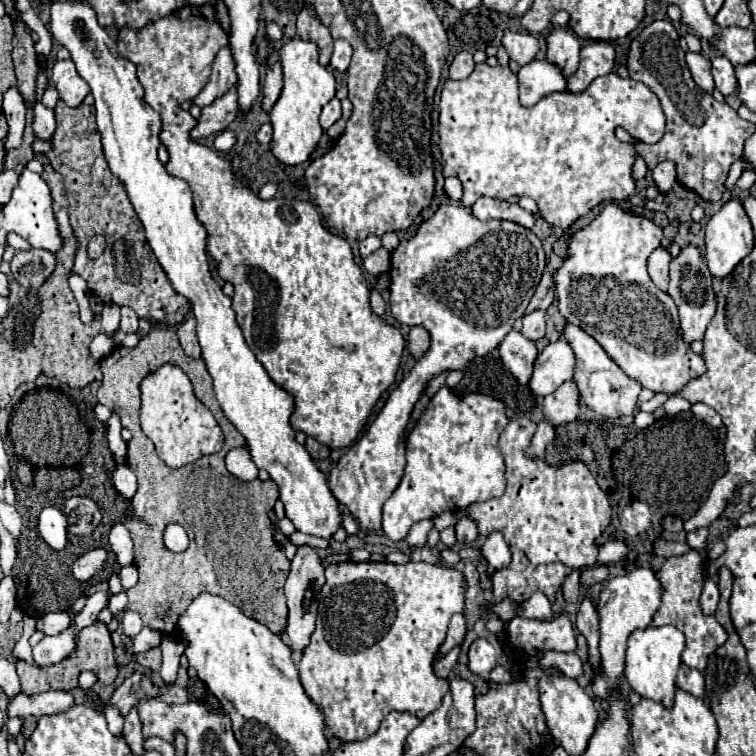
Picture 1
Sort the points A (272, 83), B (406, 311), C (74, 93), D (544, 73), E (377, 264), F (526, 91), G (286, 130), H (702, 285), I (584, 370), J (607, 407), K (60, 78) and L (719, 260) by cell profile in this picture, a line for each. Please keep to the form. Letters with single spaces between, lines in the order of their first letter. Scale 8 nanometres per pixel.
A
B
C K
D F
E
G
H
I J
L

